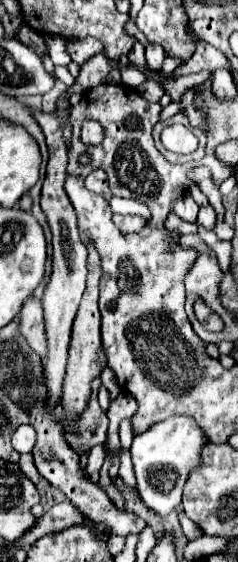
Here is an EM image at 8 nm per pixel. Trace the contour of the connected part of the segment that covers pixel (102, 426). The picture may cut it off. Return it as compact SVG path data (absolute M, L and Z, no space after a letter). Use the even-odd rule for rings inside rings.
M93 380L93 394L89 400L87 410L79 418L79 436L69 436L67 442L77 454L89 452L93 446L107 442L107 416L103 414L99 402L97 402L97 390L101 386L101 380Z

